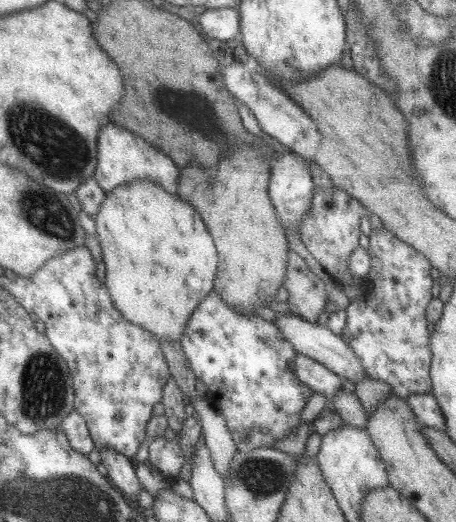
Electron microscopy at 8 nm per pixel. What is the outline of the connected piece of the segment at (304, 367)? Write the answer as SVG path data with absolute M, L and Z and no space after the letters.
M301 354L293 358L293 372L304 386L327 397L342 389L343 380L337 374Z

